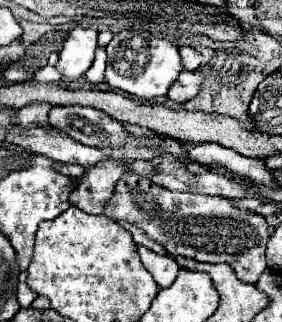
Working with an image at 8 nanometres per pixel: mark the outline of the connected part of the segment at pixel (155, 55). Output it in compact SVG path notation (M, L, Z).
M121 31L115 33L111 43L107 45L107 71L105 81L111 89L129 93L143 101L153 101L155 97L167 95L171 83L181 73L183 63L179 55L179 47L167 39L155 37L147 31Z

